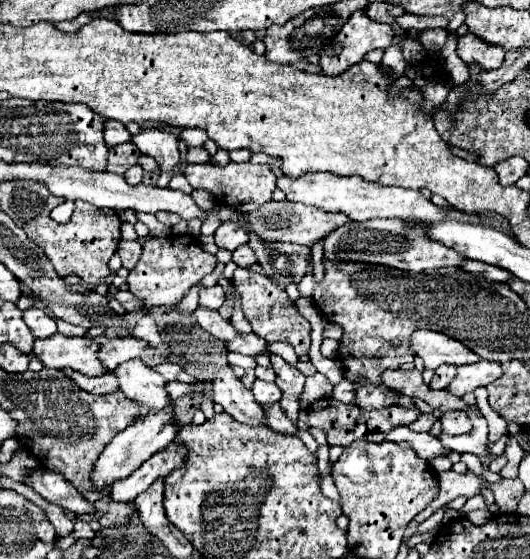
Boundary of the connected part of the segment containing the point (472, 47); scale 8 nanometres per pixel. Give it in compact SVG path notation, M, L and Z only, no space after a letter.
M467 32L465 36L459 36L457 56L463 62L477 62L485 70L495 70L501 66L505 58L505 50L499 48L497 44L487 44L485 40L479 40L479 36Z

